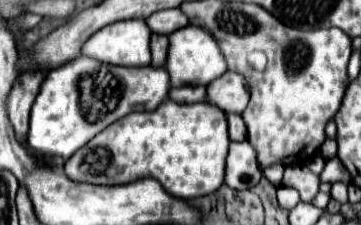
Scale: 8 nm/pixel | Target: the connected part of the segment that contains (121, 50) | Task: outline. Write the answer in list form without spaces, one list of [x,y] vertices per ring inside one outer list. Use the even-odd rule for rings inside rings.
[[[121,20],[113,22],[101,30],[97,30],[95,36],[91,36],[83,48],[81,54],[95,58],[105,64],[117,64],[117,66],[147,66],[151,62],[151,52],[149,52],[149,38],[151,30],[145,24],[145,20]]]

